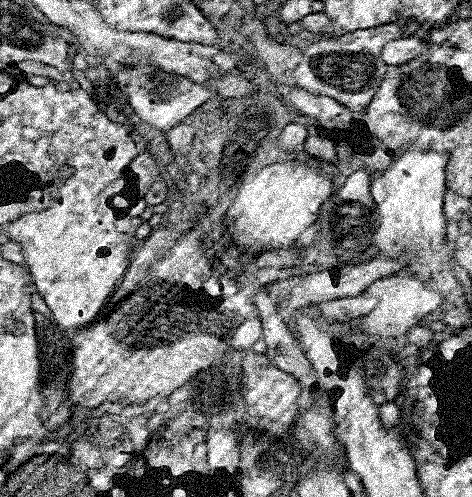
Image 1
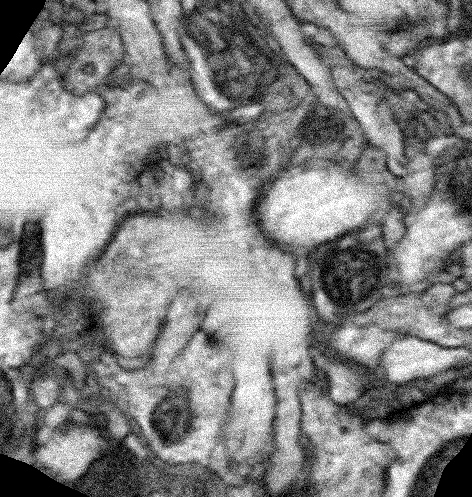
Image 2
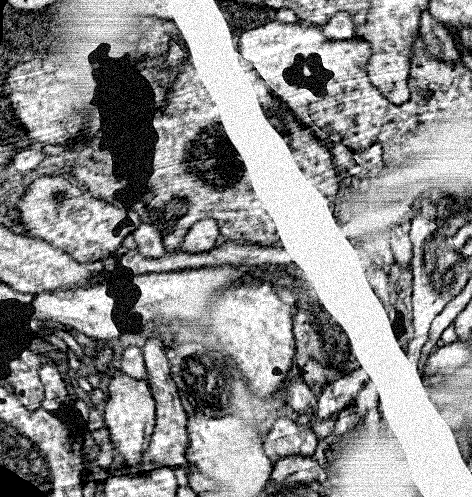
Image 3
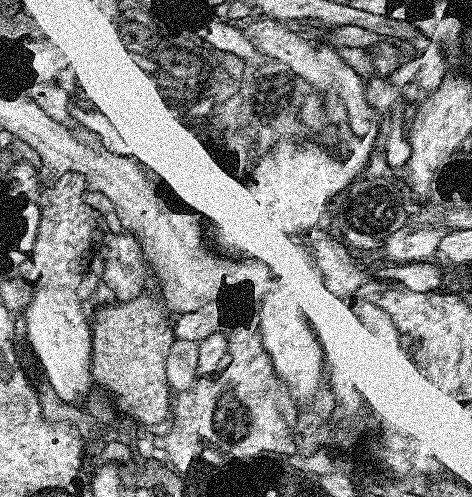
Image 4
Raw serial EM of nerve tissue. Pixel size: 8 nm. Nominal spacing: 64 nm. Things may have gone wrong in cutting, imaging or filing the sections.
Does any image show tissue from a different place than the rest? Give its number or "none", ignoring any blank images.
none

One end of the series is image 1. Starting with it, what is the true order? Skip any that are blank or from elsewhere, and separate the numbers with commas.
1, 3, 2, 4

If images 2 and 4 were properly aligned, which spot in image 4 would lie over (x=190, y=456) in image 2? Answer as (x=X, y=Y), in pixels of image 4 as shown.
(x=257, y=446)

